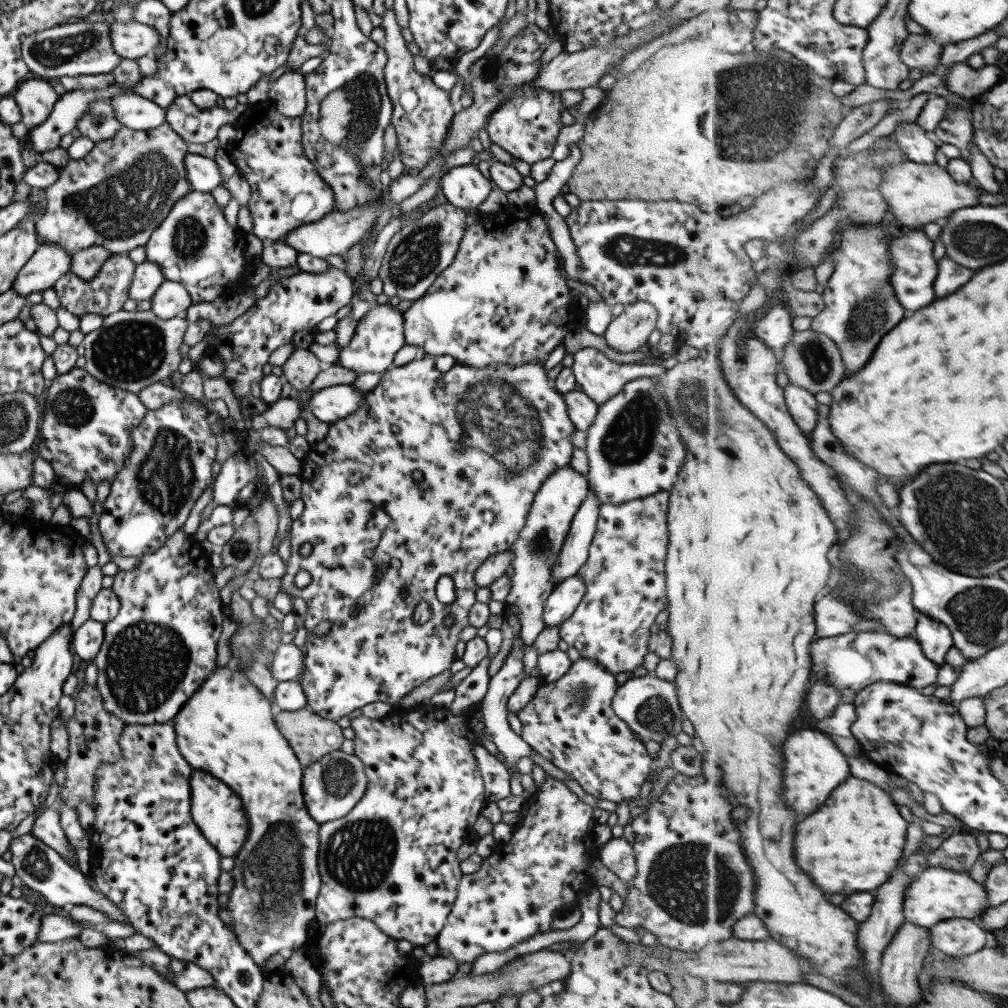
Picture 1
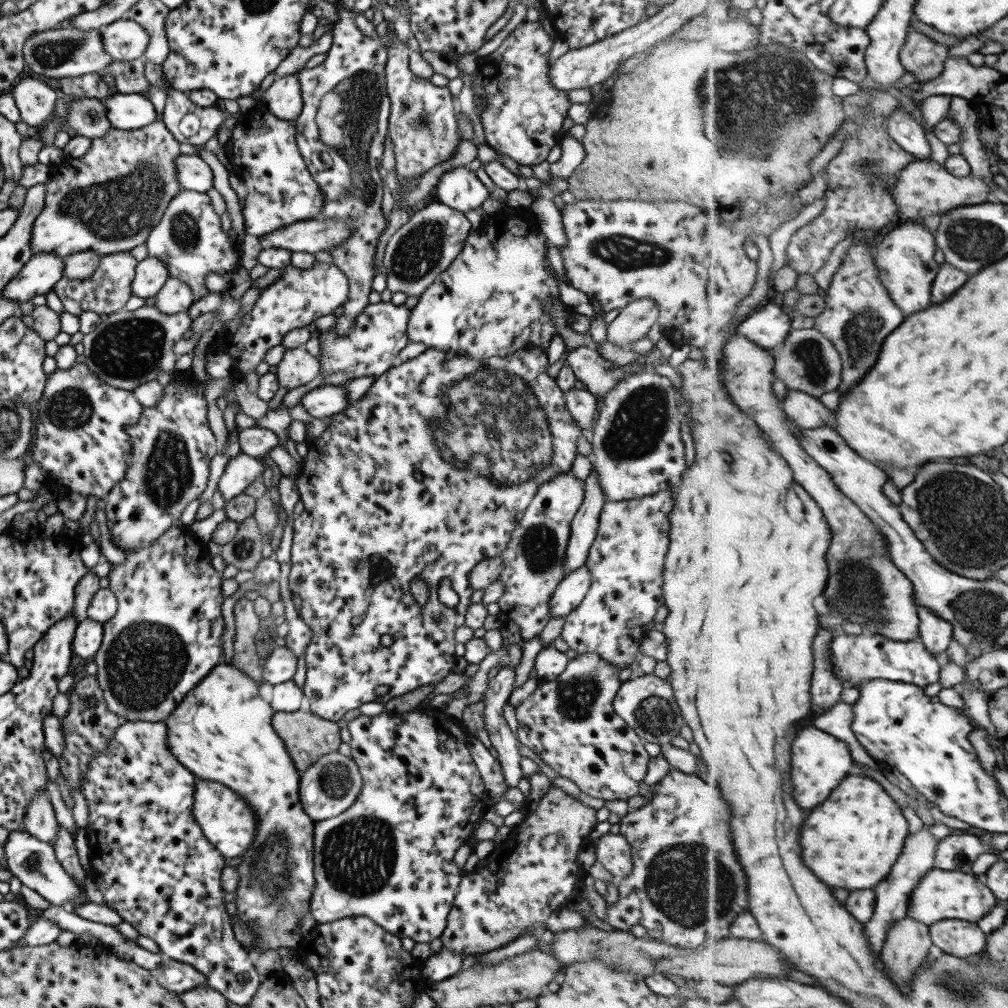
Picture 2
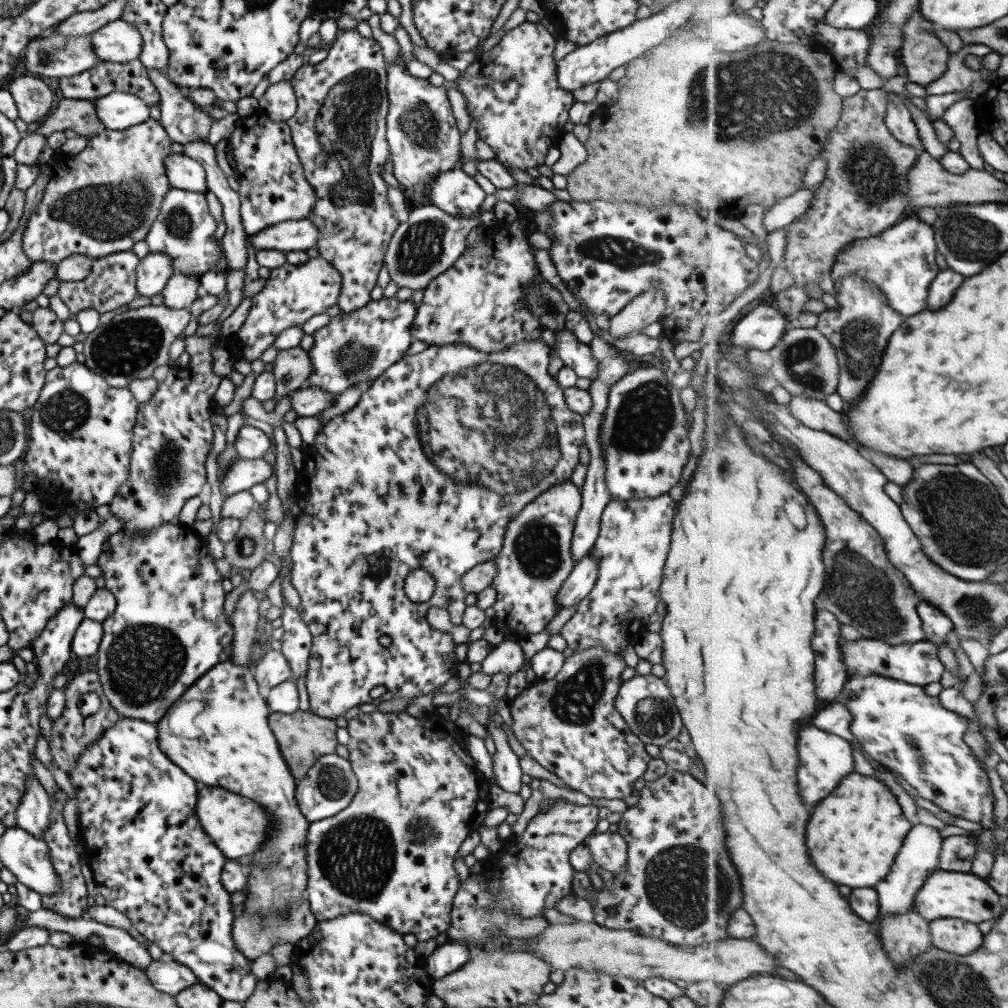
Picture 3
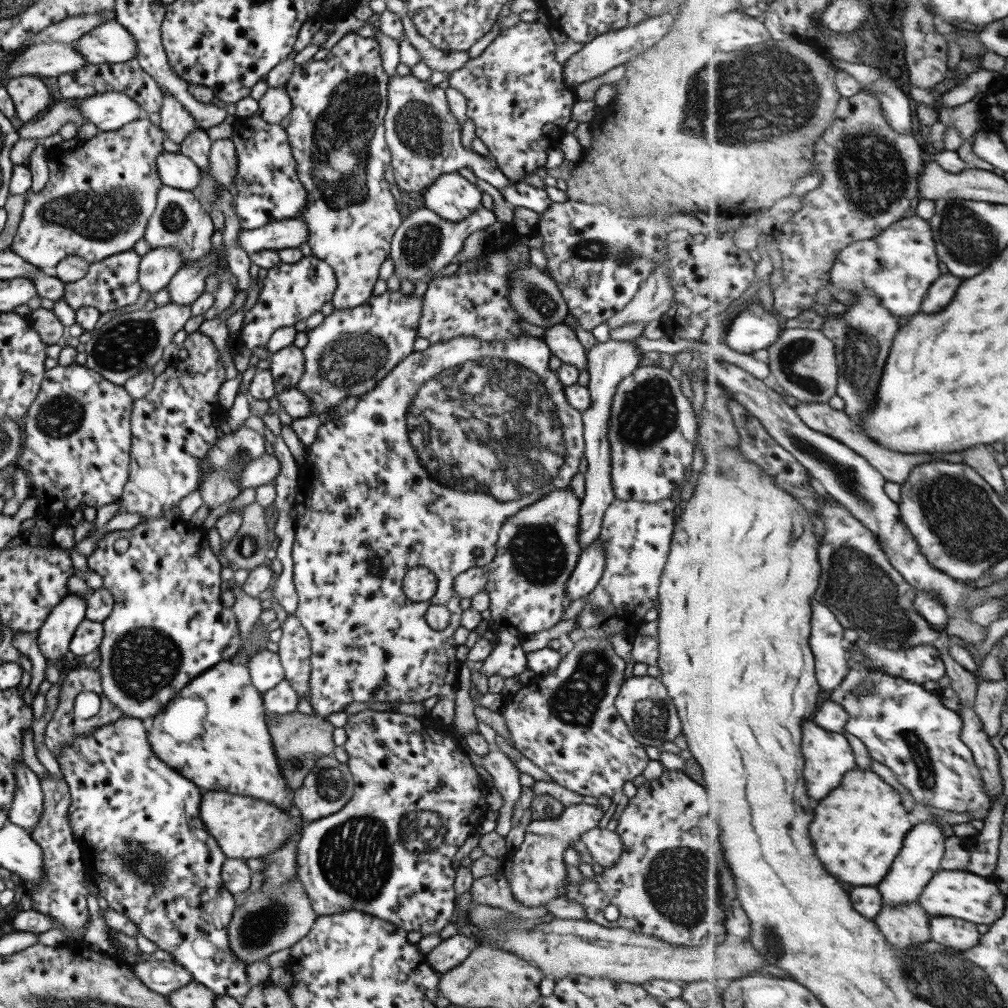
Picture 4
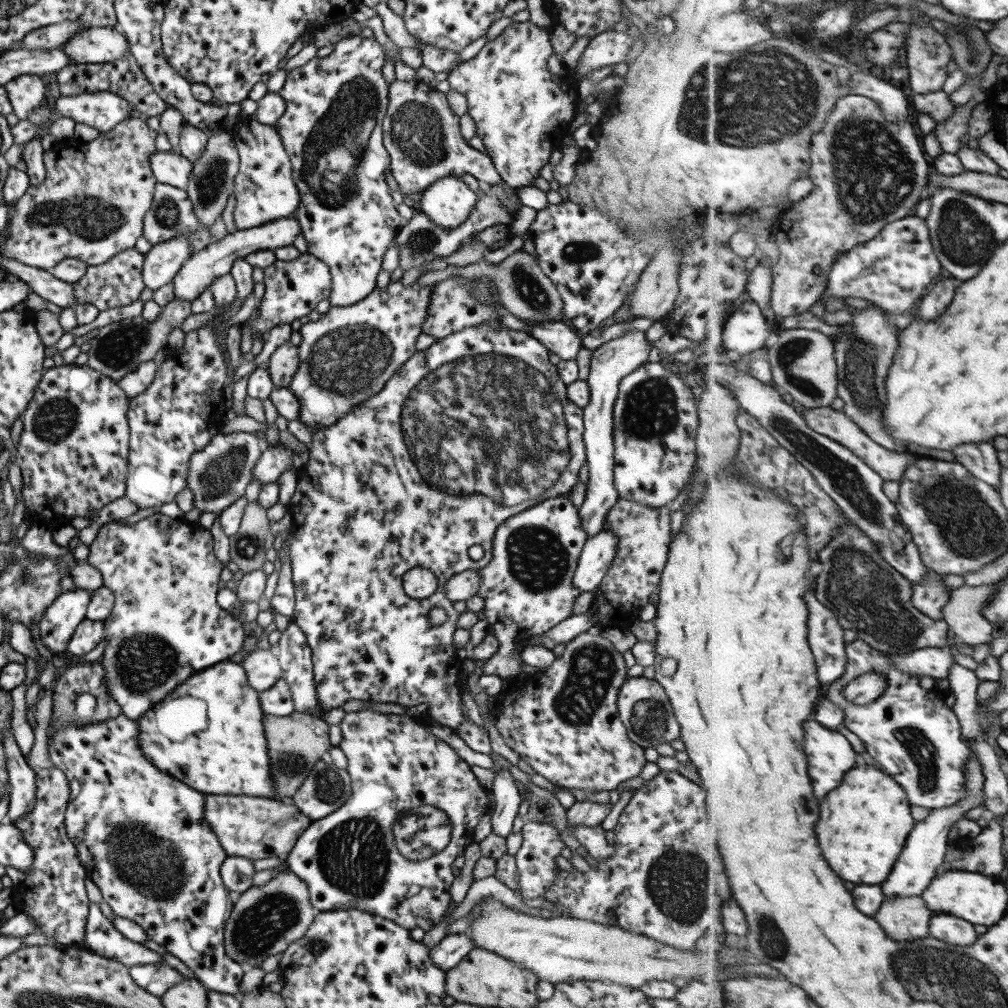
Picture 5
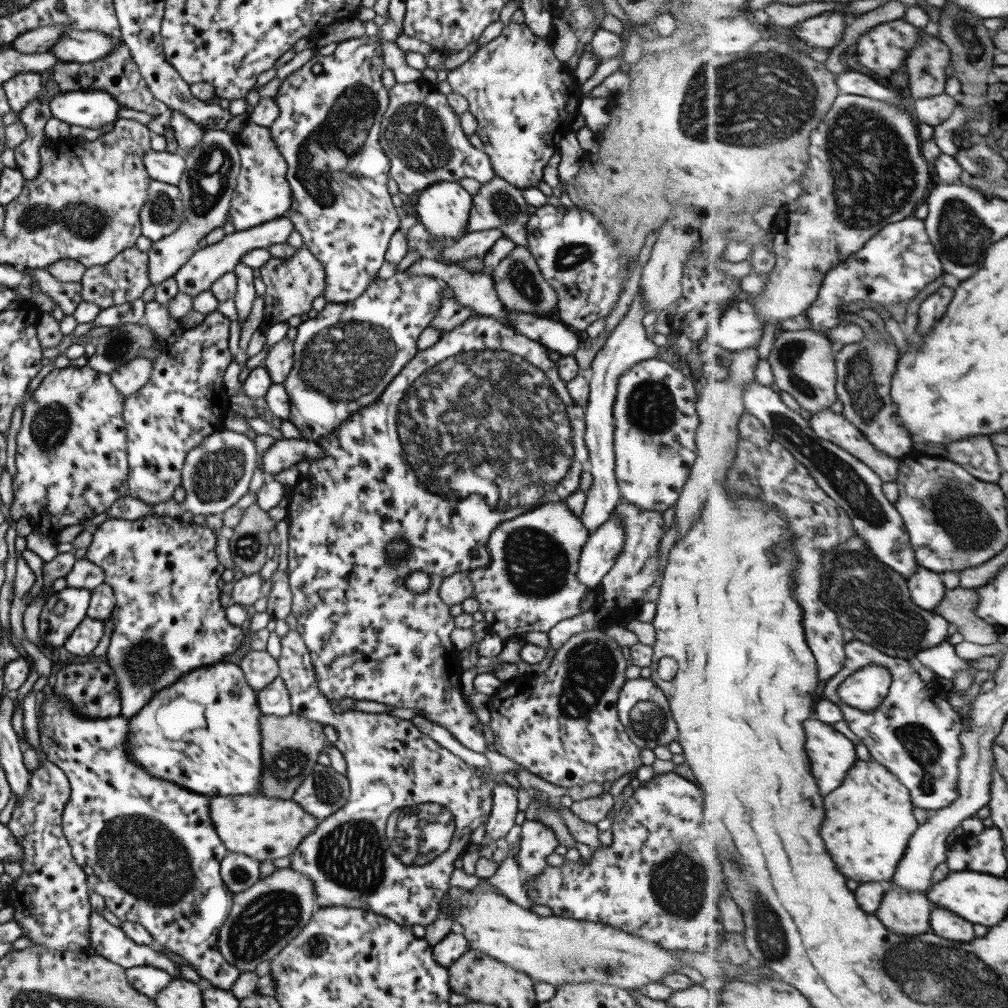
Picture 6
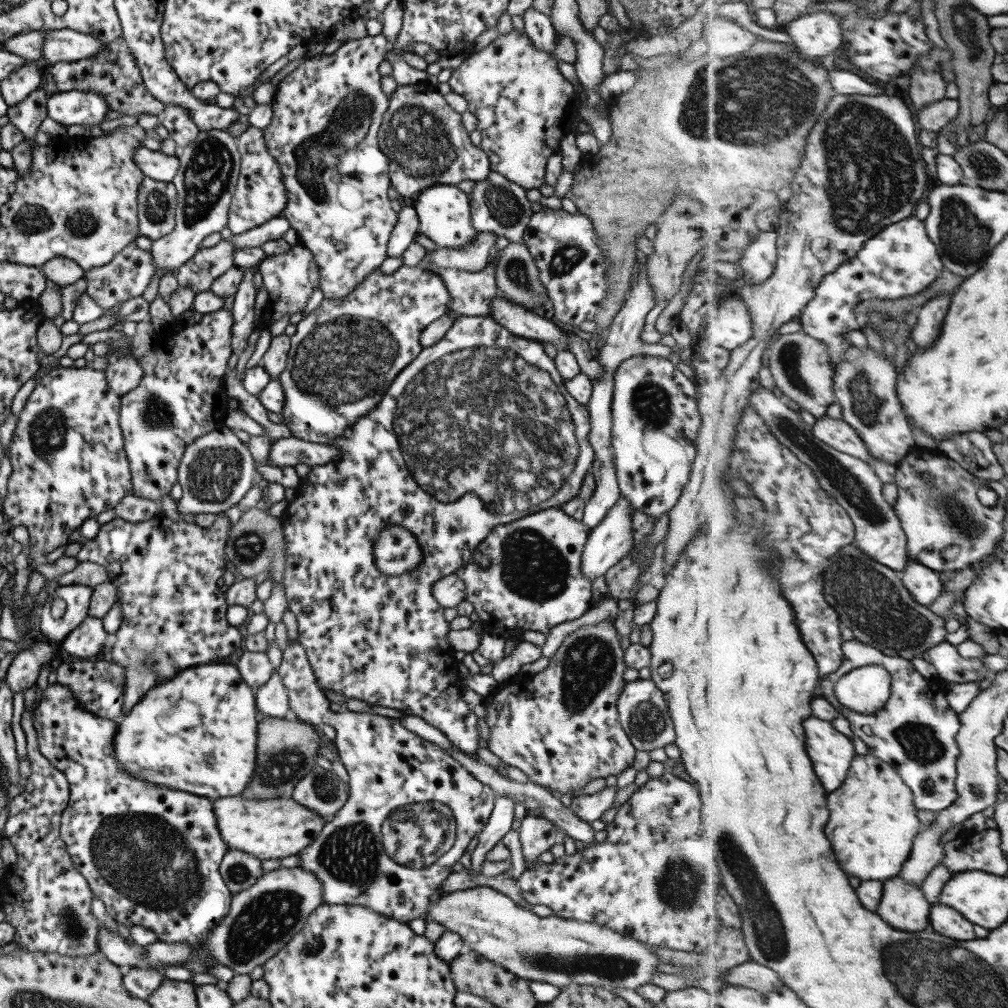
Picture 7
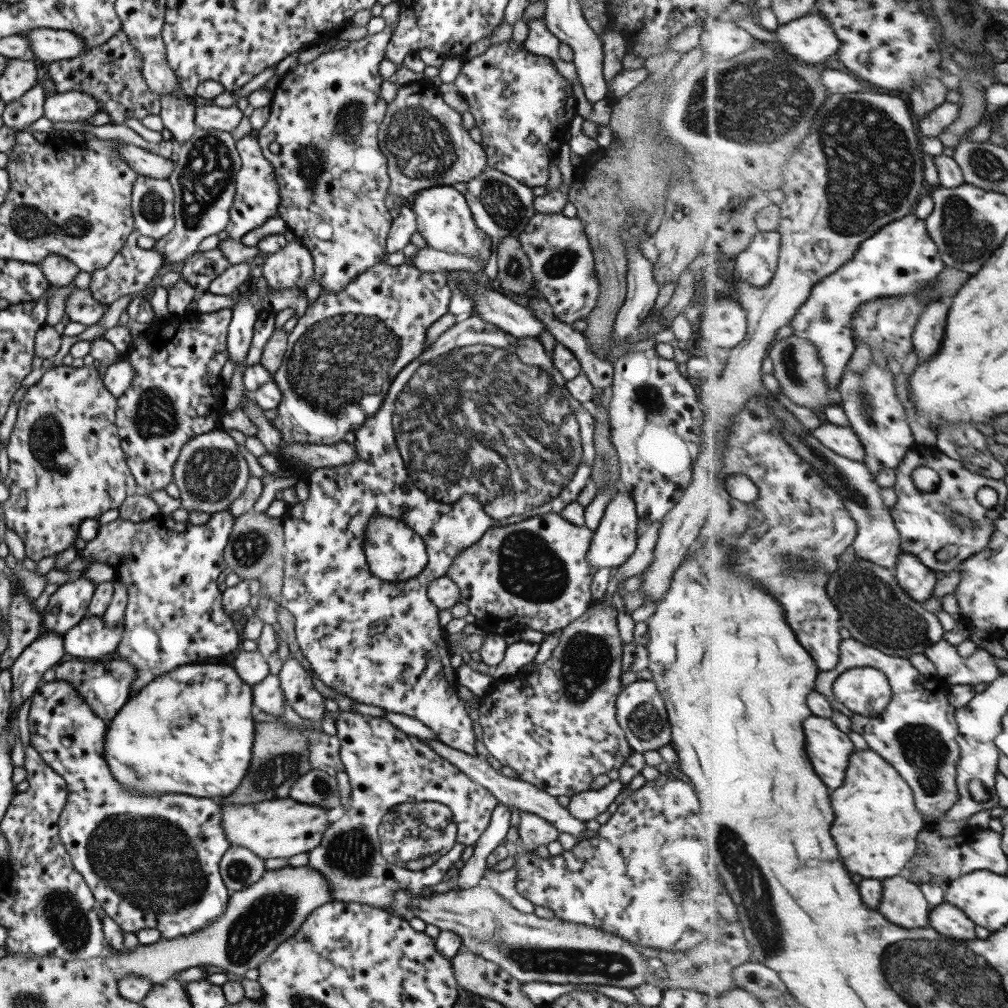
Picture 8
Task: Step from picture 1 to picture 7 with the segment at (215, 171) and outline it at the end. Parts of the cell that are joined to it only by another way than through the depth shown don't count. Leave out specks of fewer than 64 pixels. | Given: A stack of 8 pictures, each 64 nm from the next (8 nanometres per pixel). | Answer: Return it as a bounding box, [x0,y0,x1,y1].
[133,147,179,183]

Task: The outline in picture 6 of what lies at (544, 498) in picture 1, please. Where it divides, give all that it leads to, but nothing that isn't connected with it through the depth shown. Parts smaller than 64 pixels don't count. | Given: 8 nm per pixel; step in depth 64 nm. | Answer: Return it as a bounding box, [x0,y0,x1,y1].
[465,501,588,643]

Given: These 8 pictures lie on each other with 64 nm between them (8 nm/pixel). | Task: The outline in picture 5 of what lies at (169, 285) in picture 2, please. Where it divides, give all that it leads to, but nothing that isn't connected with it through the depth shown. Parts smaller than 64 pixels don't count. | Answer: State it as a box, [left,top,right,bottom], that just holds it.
[171,217,299,302]

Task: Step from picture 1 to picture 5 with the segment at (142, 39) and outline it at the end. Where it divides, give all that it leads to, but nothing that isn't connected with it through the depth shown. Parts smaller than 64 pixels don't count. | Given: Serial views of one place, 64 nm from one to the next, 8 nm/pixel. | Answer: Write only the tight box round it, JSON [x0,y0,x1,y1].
[59,27,130,64]

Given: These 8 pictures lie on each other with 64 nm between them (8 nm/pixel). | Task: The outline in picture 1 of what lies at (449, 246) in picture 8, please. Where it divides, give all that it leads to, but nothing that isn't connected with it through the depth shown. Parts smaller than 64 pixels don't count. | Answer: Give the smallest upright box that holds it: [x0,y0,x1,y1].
[438,163,491,208]

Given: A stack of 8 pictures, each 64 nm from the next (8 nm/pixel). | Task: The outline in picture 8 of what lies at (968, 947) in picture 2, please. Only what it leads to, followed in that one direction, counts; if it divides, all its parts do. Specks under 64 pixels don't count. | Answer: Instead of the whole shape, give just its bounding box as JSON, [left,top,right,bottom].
[930,903,977,940]

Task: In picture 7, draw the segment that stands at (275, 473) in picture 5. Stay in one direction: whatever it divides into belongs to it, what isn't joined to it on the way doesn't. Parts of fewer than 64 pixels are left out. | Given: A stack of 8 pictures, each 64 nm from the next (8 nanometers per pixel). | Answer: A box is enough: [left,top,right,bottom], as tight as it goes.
[268,437,340,468]

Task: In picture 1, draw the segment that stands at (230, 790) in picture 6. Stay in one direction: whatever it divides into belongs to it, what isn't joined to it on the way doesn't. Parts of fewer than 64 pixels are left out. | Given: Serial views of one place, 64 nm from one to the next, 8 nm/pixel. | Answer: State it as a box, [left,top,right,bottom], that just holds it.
[170,667,321,969]

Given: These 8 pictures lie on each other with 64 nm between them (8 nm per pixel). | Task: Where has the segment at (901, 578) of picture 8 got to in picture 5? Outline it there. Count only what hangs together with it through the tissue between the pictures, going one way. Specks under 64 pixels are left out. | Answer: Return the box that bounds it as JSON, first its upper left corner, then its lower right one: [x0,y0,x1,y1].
[913,573,949,622]

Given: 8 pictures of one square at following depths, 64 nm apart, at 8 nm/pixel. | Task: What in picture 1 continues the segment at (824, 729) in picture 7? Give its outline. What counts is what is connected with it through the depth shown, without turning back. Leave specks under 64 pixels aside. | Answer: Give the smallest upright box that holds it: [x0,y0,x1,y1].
[783,728,852,816]

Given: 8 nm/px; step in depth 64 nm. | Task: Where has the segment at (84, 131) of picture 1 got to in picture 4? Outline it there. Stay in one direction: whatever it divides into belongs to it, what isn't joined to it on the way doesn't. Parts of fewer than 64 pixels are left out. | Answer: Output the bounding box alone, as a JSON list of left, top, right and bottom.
[15,99,87,139]

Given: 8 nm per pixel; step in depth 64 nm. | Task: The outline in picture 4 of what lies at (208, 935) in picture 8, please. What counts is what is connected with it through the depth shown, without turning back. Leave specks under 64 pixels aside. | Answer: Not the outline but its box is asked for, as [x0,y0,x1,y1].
[227,880,316,964]

